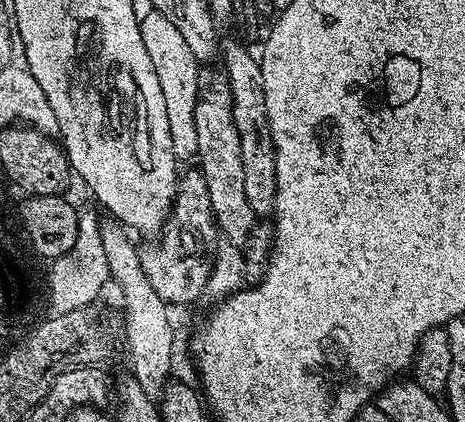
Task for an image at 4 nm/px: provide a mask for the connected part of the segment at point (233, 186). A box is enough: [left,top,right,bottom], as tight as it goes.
[194,72,256,246]

